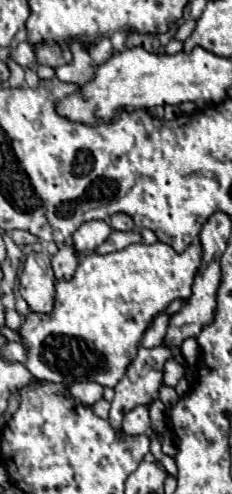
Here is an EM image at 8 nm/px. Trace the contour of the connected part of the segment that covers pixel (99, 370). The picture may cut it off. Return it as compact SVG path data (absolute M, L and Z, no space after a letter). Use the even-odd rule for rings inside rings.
M140 242L114 254L84 256L76 268L76 274L68 282L56 282L56 300L52 314L36 314L30 310L24 316L22 326L18 328L18 336L22 338L28 354L28 370L40 380L96 382L114 388L116 382L124 376L128 364L134 360L136 348L148 322L172 300L186 300L192 294L192 282L200 268L200 258L200 246L190 244L182 254L176 254L174 248L164 242L156 242L150 246Z

